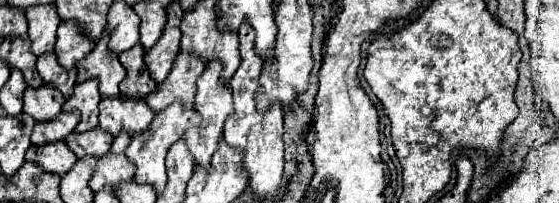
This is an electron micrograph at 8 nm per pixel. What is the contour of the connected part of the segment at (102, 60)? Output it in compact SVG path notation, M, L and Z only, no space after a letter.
M107 28L99 38L99 44L77 64L77 80L97 78L101 96L119 96L119 82L125 78L125 68L113 52L107 48Z

